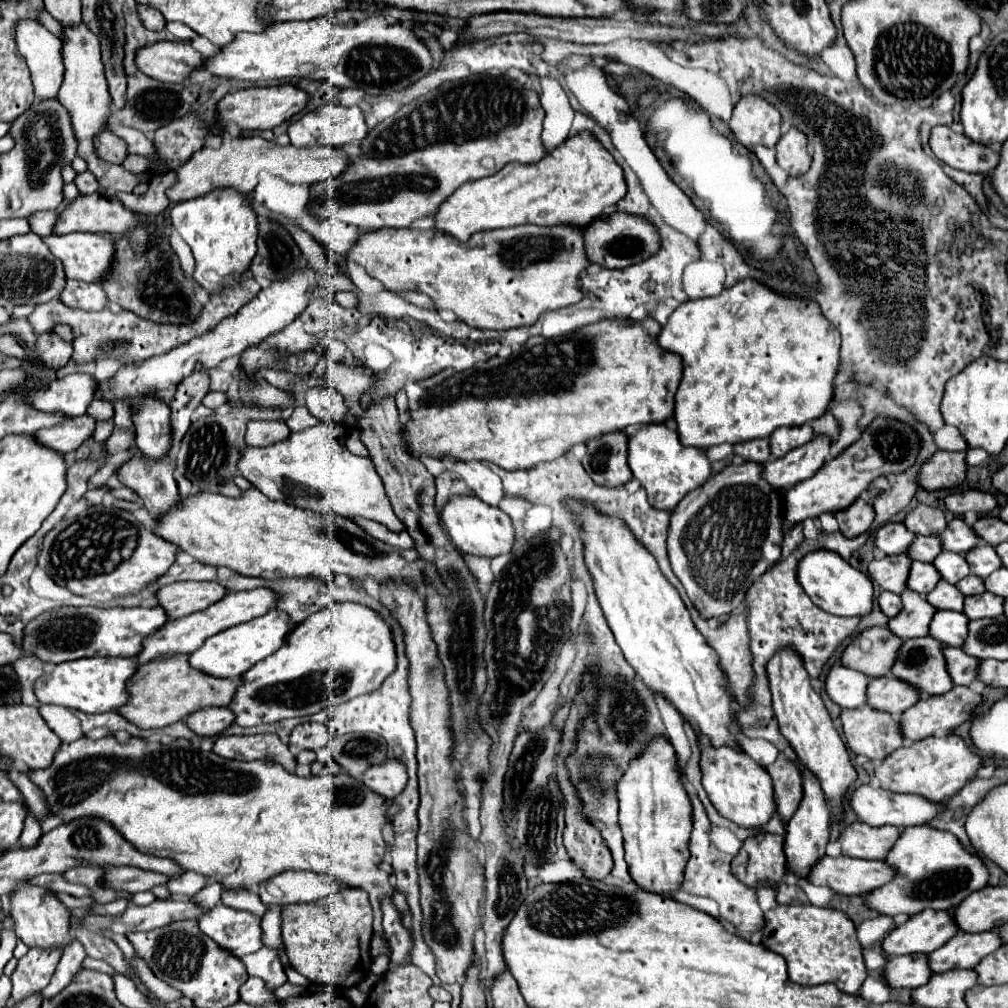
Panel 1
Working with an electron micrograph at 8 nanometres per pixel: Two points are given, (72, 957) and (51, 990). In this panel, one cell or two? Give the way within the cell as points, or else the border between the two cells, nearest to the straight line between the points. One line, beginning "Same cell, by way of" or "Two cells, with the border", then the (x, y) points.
Same cell, by way of (65, 973)

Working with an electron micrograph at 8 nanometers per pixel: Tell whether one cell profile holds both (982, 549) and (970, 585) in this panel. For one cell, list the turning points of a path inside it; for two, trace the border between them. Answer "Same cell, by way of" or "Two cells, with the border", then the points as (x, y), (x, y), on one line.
Two cells, with the border (970, 573), (974, 574), (975, 576), (980, 576), (982, 579), (984, 579)

